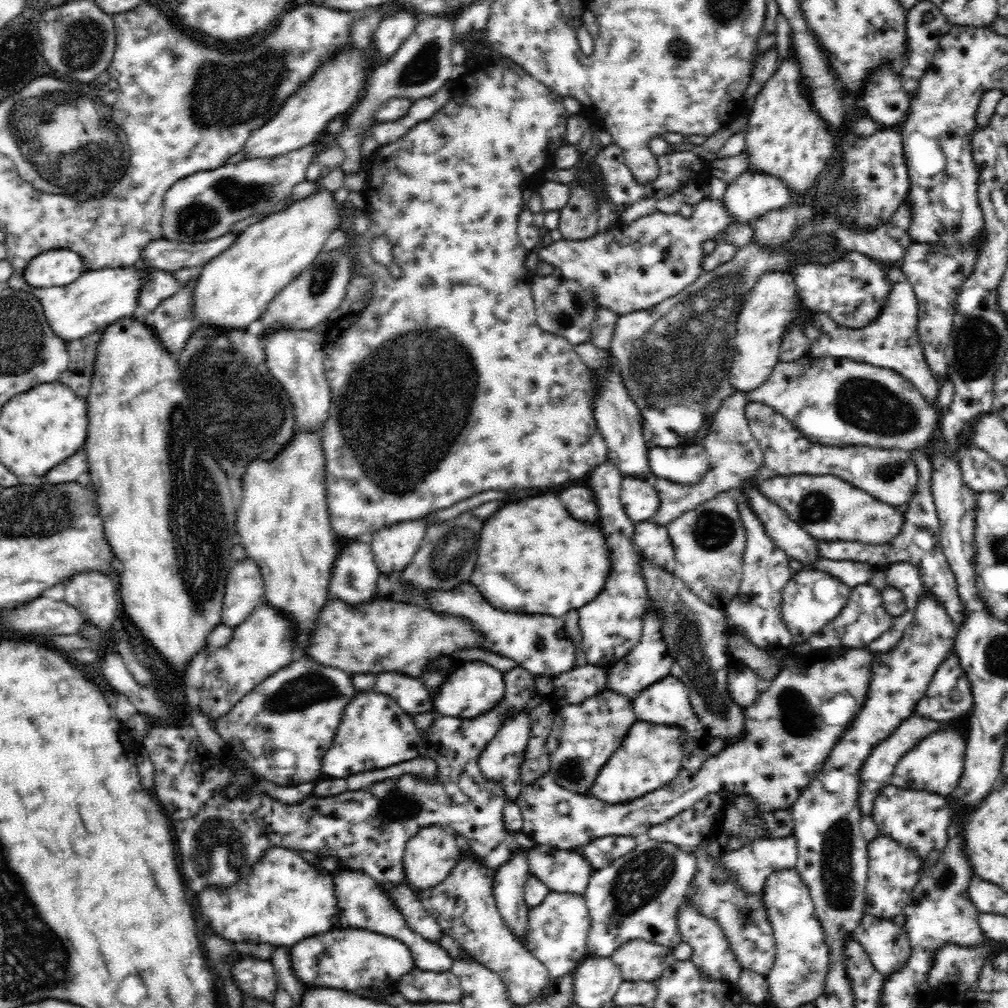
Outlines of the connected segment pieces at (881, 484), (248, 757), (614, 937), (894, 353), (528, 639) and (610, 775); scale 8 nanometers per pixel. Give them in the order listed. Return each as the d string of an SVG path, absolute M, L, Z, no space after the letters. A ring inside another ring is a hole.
M746 403L745 410L751 435L763 452L766 466L772 469L776 476L836 476L876 497L880 502L896 507L902 507L916 492L920 474L911 461L912 452L856 446L837 448L814 444L808 441L788 418L775 413L772 407L764 403Z
M304 657L288 663L288 666L264 679L228 712L214 720L213 730L226 742L227 752L244 761L261 778L280 786L314 783L323 778L321 760L332 746L344 707L356 696L356 692L347 672Z
M639 839L628 854L614 860L608 868L595 870L583 897L591 916L591 930L588 936L588 952L594 957L612 957L622 943L642 938L642 940L673 948L681 942L679 922L676 922L678 906L684 904L686 896L692 892L692 880L698 868L696 855L684 851L682 847L666 841Z
M882 264L885 279L889 282L885 303L879 315L870 324L859 329L847 329L840 326L828 313L810 311L806 336L810 340L808 355L812 357L846 357L878 367L884 367L899 372L907 378L922 393L924 399L934 406L935 398L942 380L937 380L929 373L923 355L923 350L917 333L918 303L914 289L906 275L898 265Z
M402 572L380 573L374 587L375 597L384 601L396 601L398 604L411 604L423 608L436 616L452 616L461 622L467 622L481 638L481 648L486 652L510 658L518 666L533 675L554 679L568 670L576 668L576 643L564 629L564 621L543 614L520 614L502 612L484 600L482 592L474 588L472 582L457 584L454 590L418 589L408 583Z
M637 721L632 725L616 752L600 769L588 794L605 803L626 804L666 786L682 769L686 739L687 734L681 728Z

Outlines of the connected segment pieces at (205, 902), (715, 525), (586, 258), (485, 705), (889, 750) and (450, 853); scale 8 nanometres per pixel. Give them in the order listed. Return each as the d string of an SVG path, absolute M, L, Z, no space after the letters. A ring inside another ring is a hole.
M270 848L258 864L252 866L252 874L244 876L236 886L230 888L206 887L199 895L200 906L196 910L212 933L222 940L234 944L273 944L292 947L300 940L320 933L340 929L338 927L338 905L334 897L331 872L320 875L314 867L302 858L298 851L286 848Z
M732 489L722 492L712 497L712 500L699 504L696 509L683 512L667 524L675 549L675 575L706 604L723 610L739 592L744 574L742 568L747 532L737 511L735 495L736 490Z
M705 196L695 204L694 215L688 220L680 214L667 216L656 212L629 225L618 222L605 233L587 239L562 238L543 246L534 256L560 268L562 277L578 281L600 308L623 315L653 307L692 284L702 274L699 265L704 256L702 242L712 240L715 234L736 222L722 199Z
M468 661L450 673L438 690L431 694L432 712L436 716L470 719L489 711L504 698L503 672L484 661Z
M913 715L898 725L898 728L888 736L886 740L878 743L872 752L864 760L858 774L858 794L857 794L857 810L859 810L861 818L869 816L871 813L873 802L880 791L891 784L893 770L895 764L900 758L906 754L911 748L914 748L920 740L938 731L943 727L943 722L934 720L924 720L921 716Z
M440 825L420 828L405 846L402 857L404 883L418 894L442 884L458 862L462 846L461 839L449 828Z

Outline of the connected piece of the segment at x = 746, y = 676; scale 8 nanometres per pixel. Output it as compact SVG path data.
M733 659L726 668L728 670L726 688L730 699L742 708L749 707L761 694L758 677L745 663Z

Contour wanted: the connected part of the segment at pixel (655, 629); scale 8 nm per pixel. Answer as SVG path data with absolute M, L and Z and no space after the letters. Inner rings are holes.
M649 606L646 610L643 625L642 640L625 657L618 659L607 669L608 691L622 695L622 697L628 698L630 702L636 701L636 698L645 690L644 688L648 688L657 680L662 680L662 678L671 674L673 658L667 653L663 636L660 634L659 616L657 616L655 608Z

